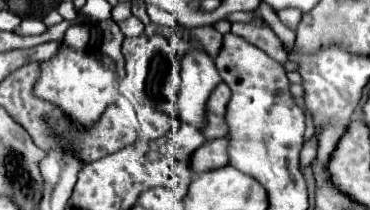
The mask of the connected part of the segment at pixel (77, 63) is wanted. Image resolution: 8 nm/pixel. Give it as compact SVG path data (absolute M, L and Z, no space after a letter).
M66 45L58 51L56 57L48 59L42 63L42 75L40 81L36 83L36 95L44 97L62 109L66 113L72 113L76 121L82 125L92 125L96 117L106 109L108 103L114 103L116 99L116 73L110 69L104 69L96 59L94 59L94 49L92 51L72 51Z

